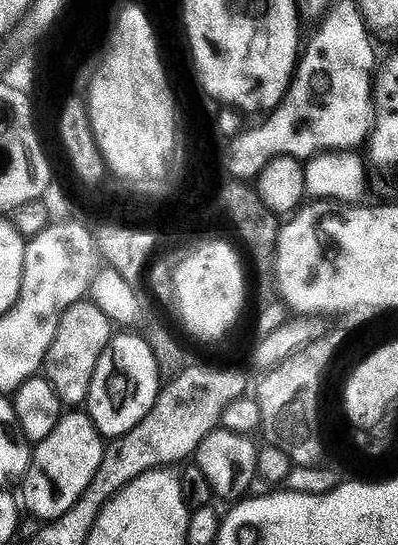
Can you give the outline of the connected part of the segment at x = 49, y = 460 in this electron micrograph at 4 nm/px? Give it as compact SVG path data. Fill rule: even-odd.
M67 412L57 428L45 436L33 450L27 477L21 483L22 501L39 518L54 520L65 516L93 482L101 467L105 439L86 412ZM27 501L27 502L26 502Z

